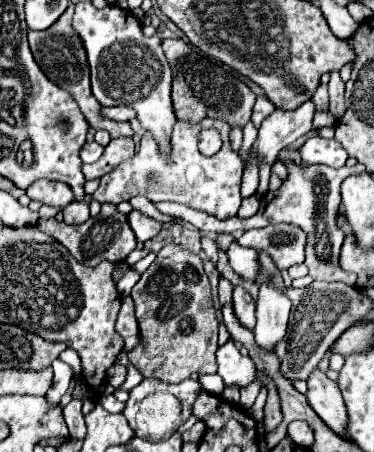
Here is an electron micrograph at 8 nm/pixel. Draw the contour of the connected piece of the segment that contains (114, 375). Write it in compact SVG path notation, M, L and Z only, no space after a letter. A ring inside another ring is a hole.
M115 363L112 368L108 369L107 383L114 386L114 388L120 388L126 379L126 372L125 366Z

